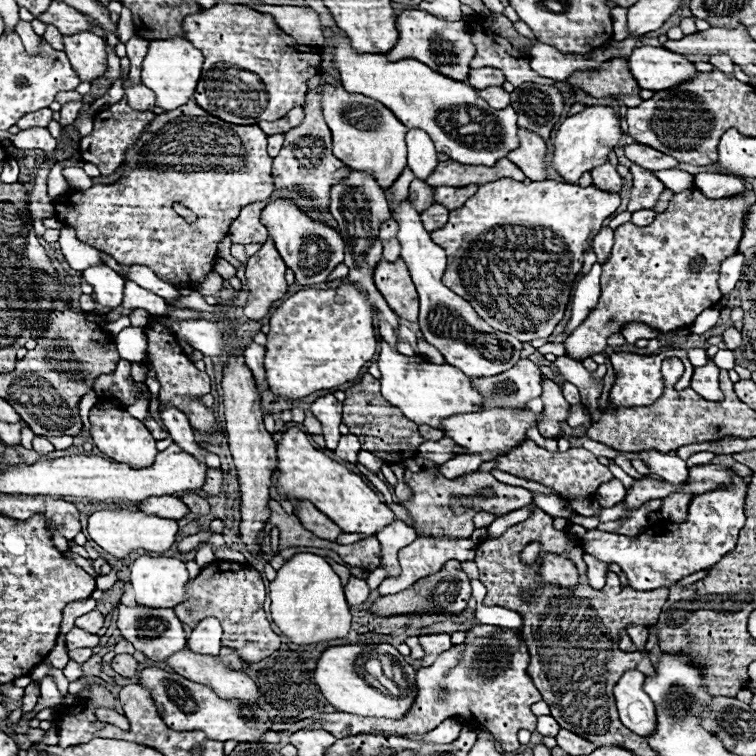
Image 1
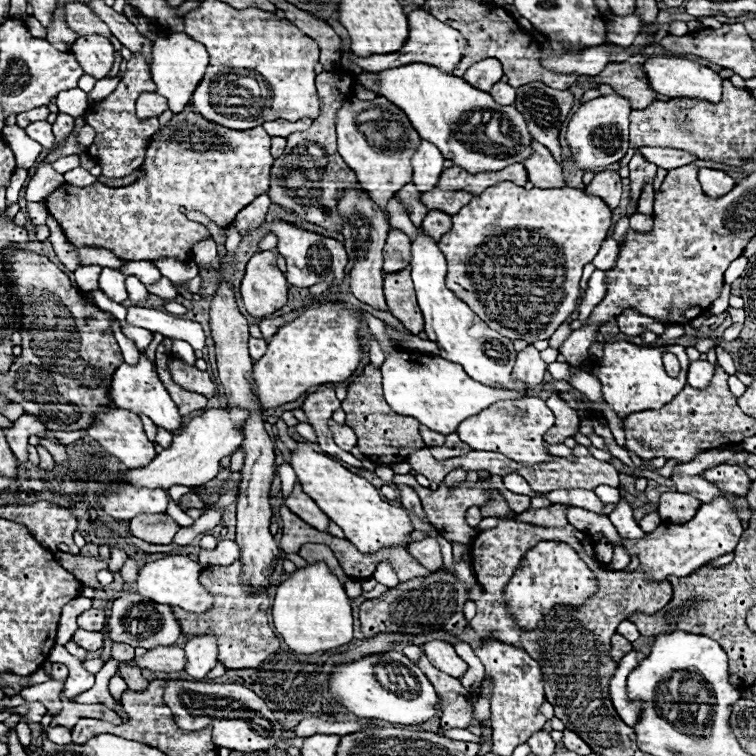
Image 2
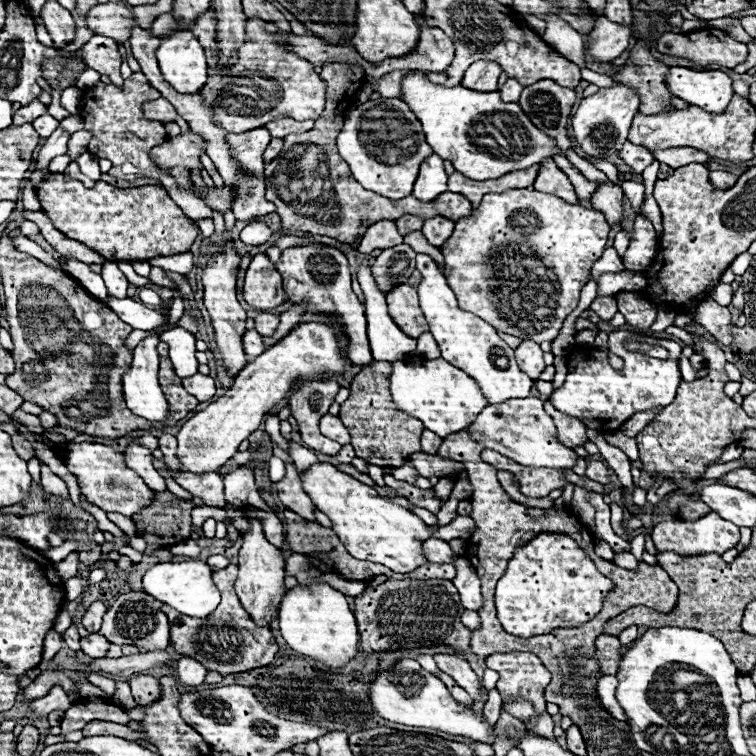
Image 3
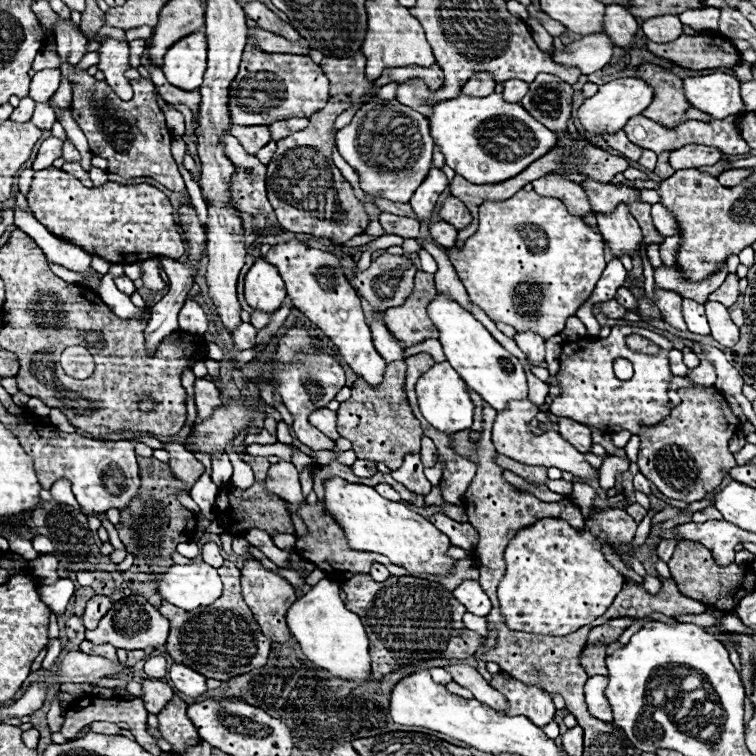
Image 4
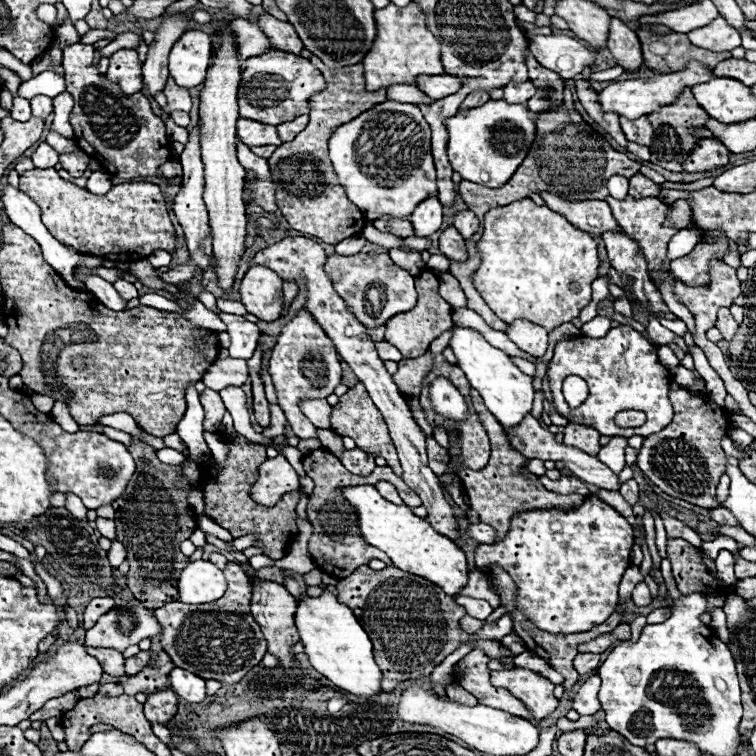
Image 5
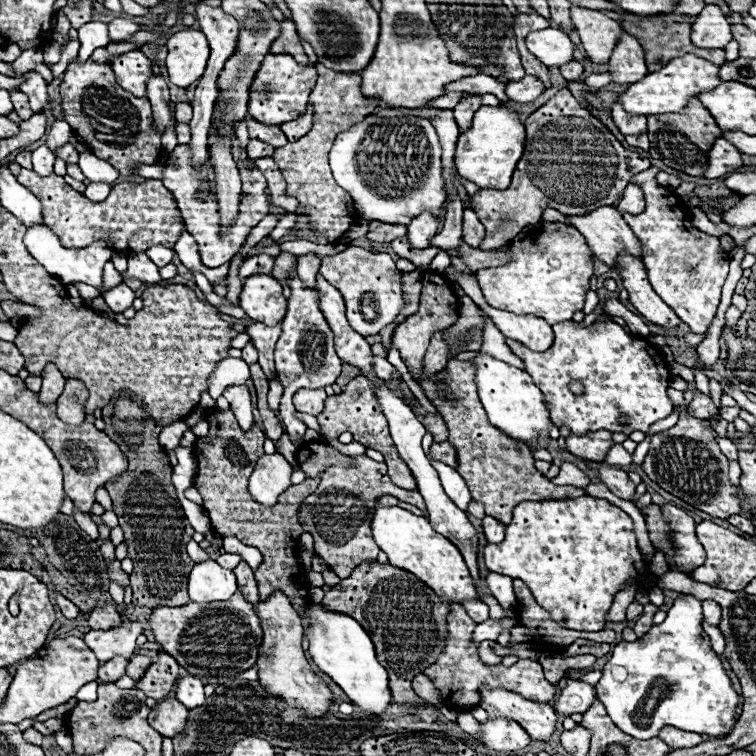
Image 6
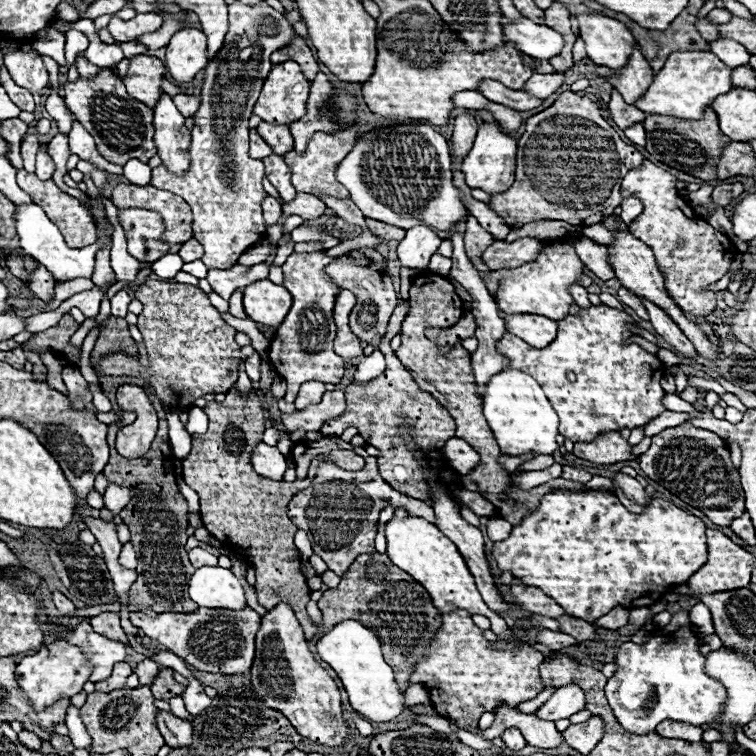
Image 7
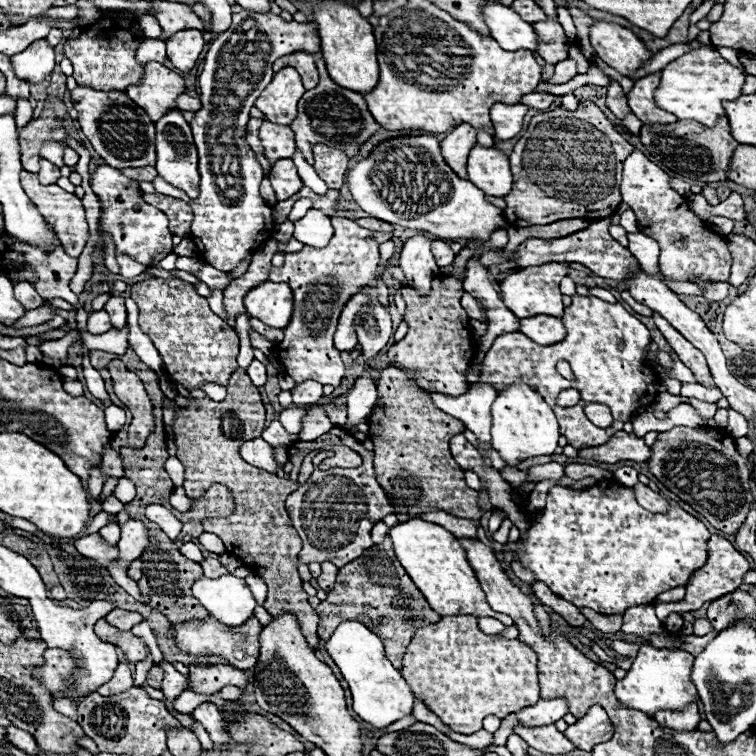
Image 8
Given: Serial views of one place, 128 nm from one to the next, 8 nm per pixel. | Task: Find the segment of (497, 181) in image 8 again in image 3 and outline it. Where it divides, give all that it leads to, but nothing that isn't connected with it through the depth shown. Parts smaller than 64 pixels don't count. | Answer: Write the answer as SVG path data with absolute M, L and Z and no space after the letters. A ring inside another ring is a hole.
M418 72L402 80L402 100L418 114L426 142L434 152L440 158L450 160L454 168L470 180L500 178L502 174L526 170L532 164L540 164L562 152L556 146L556 140L538 130L516 102L502 102L498 90L476 92L464 86L434 86ZM573 149L566 150L566 154L564 154L566 158L570 161L571 158L571 163L573 163L580 172L582 172L582 175L590 180L590 181L597 181L597 182L607 182L609 179L607 176L600 170L598 170L593 164L588 162L586 159L583 159L579 157Z

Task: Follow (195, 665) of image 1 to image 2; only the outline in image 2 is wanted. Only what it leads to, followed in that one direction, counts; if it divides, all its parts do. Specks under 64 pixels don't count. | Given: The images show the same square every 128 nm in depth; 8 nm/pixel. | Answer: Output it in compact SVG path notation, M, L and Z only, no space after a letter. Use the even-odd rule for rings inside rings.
M156 646L148 650L144 656L134 656L126 662L136 664L140 668L148 668L152 672L180 672L184 670L186 658L180 646Z

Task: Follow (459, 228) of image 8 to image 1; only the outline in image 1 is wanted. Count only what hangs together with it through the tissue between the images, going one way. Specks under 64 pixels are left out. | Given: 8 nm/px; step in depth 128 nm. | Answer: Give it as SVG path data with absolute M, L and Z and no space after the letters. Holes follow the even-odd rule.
M322 74L320 88L322 112L332 130L334 156L352 170L370 174L382 186L382 190L390 188L408 166L404 142L408 128L386 106L382 106L382 102L360 94L346 94L346 90L342 90L342 84L328 74Z

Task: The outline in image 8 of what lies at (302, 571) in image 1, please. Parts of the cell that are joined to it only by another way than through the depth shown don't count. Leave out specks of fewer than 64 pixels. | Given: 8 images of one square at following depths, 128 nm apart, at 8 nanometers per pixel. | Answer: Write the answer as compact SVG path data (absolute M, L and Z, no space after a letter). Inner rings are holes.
M342 622L326 642L326 650L346 678L354 698L352 708L362 720L366 720L374 728L386 728L396 720L412 714L416 702L414 692L410 690L402 674L386 660L382 640L366 626L362 626L360 622Z

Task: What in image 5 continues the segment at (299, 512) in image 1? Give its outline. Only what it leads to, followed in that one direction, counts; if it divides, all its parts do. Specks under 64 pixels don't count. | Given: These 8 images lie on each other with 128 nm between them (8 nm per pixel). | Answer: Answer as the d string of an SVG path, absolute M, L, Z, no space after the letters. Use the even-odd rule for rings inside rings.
M278 454L276 458L268 458L258 468L258 478L252 484L252 498L262 506L274 506L286 492L298 490L298 474L288 464L288 460Z

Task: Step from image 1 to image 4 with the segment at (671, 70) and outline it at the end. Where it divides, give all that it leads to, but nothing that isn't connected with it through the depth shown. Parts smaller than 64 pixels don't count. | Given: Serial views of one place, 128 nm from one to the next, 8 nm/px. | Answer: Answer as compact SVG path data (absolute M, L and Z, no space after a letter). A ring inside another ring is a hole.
M724 72L700 78L686 78L684 94L694 108L708 112L716 120L724 120L728 116L742 116L746 112L740 96L740 80Z

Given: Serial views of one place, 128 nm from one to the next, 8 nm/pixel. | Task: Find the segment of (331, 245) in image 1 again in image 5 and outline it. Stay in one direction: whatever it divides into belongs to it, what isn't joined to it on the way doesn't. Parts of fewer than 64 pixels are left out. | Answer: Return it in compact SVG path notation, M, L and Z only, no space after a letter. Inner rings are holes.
M296 236L296 238L286 238L278 244L272 244L260 252L256 252L256 256L250 260L250 266L266 266L270 270L274 270L280 278L284 280L294 280L298 286L304 284L308 288L308 300L306 300L306 308L310 310L310 314L316 318L316 322L324 328L324 332L332 338L338 354L342 356L344 362L348 362L348 366L354 370L354 374L358 376L358 380L366 386L370 398L374 400L376 408L382 412L392 442L396 446L400 464L402 464L402 480L422 498L422 504L428 510L426 520L432 524L432 528L444 536L448 536L450 540L458 542L462 538L462 532L458 530L458 520L454 514L454 508L450 506L450 502L446 500L444 488L438 480L438 476L428 468L428 458L426 458L426 438L424 432L420 430L420 426L416 424L416 420L412 418L412 412L408 408L408 404L404 402L402 394L398 392L392 376L386 372L384 362L378 358L378 352L374 348L374 342L368 336L368 330L356 322L356 318L350 314L350 310L346 308L344 300L336 294L330 278L324 272L324 262L326 262L326 252L320 244Z

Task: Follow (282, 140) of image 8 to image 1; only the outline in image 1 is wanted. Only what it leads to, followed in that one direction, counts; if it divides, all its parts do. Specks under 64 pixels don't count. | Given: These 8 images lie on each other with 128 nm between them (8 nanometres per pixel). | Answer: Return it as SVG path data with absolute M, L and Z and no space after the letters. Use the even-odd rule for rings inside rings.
M194 100L178 110L158 114L142 132L134 148L126 152L124 176L116 184L94 184L88 190L68 190L54 200L56 218L76 230L78 240L110 254L124 266L144 264L150 266L160 278L178 286L196 286L212 272L216 264L218 242L228 234L230 224L238 218L242 206L250 202L268 200L274 192L272 184L272 158L266 152L266 134L258 126L234 126L206 114ZM180 202L190 208L198 220L186 222L180 218L172 204Z

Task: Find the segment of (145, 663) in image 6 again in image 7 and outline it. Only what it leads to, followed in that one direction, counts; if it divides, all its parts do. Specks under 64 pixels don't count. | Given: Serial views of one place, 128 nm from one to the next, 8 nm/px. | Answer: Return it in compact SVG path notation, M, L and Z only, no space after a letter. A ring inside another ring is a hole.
M146 658L144 662L140 662L140 664L138 664L136 674L138 674L138 678L140 678L140 684L148 684L148 686L150 686L150 684L154 682L156 674L158 674L158 664Z

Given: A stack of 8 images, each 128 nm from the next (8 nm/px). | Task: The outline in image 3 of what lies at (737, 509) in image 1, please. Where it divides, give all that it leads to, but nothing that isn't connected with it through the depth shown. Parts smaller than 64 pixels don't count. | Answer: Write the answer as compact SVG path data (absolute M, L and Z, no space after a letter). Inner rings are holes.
M710 512L696 522L670 520L670 522L660 522L660 524L654 526L654 544L656 544L656 548L660 552L670 550L670 552L676 552L676 554L682 554L682 556L694 556L694 554L706 554L706 552L724 554L726 550L734 548L738 544L738 540L740 540L738 526L734 526L732 522L726 522L716 512Z

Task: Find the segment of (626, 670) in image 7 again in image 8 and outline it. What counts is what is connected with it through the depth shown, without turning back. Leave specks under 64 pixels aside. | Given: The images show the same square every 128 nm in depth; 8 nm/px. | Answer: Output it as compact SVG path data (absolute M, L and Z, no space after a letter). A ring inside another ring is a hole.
M642 646L632 658L632 668L626 678L616 684L616 698L634 710L642 710L648 716L654 716L656 710L678 710L690 702L698 702L698 692L690 680L694 656L684 650L660 650L654 646Z

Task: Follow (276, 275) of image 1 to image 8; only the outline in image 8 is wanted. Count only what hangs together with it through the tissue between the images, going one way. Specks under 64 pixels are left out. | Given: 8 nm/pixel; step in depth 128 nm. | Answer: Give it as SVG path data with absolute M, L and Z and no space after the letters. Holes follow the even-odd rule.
M264 282L244 296L246 312L270 328L284 330L292 320L292 290L286 282Z

